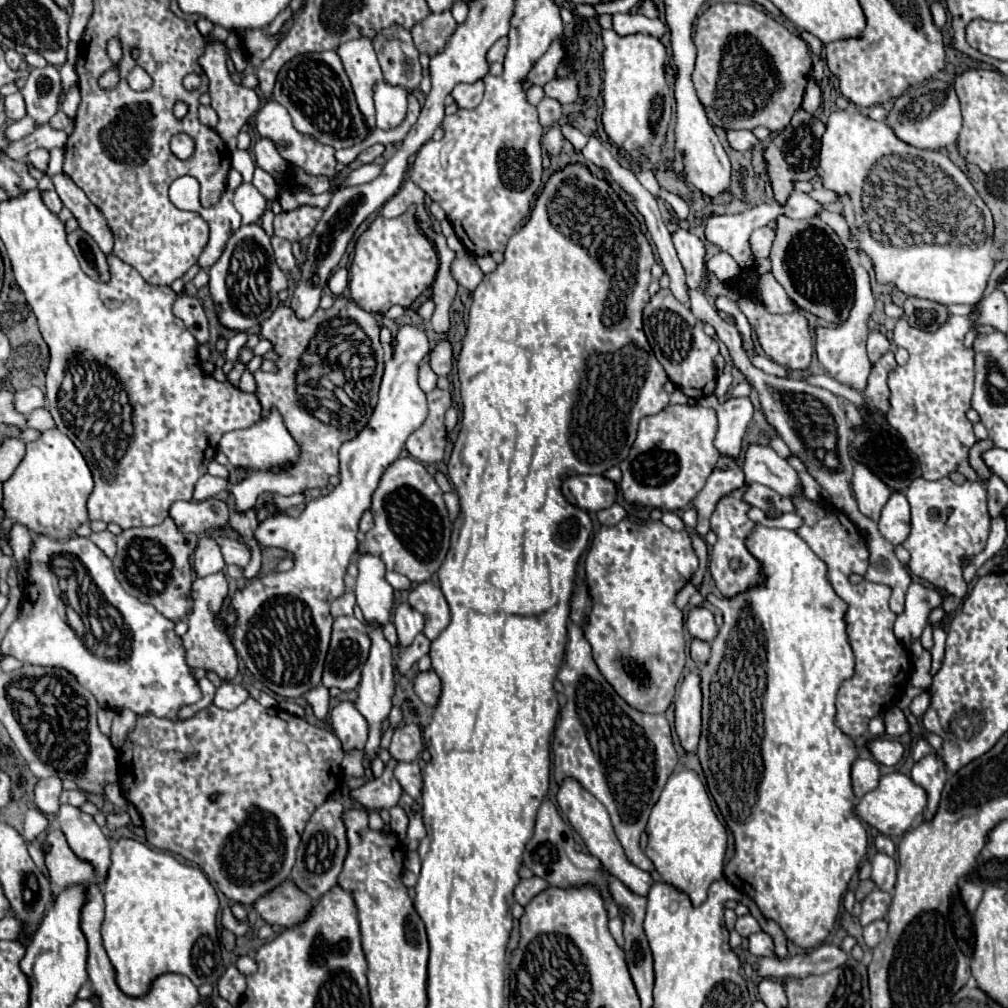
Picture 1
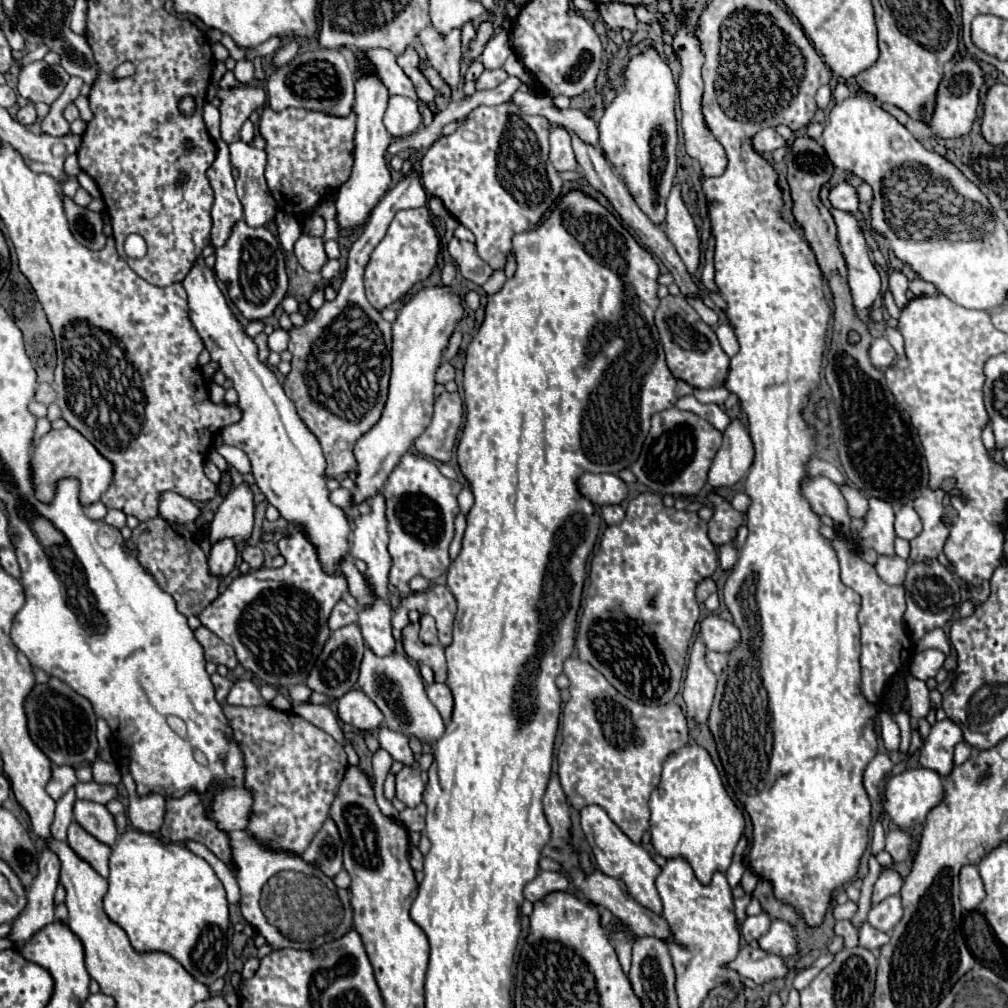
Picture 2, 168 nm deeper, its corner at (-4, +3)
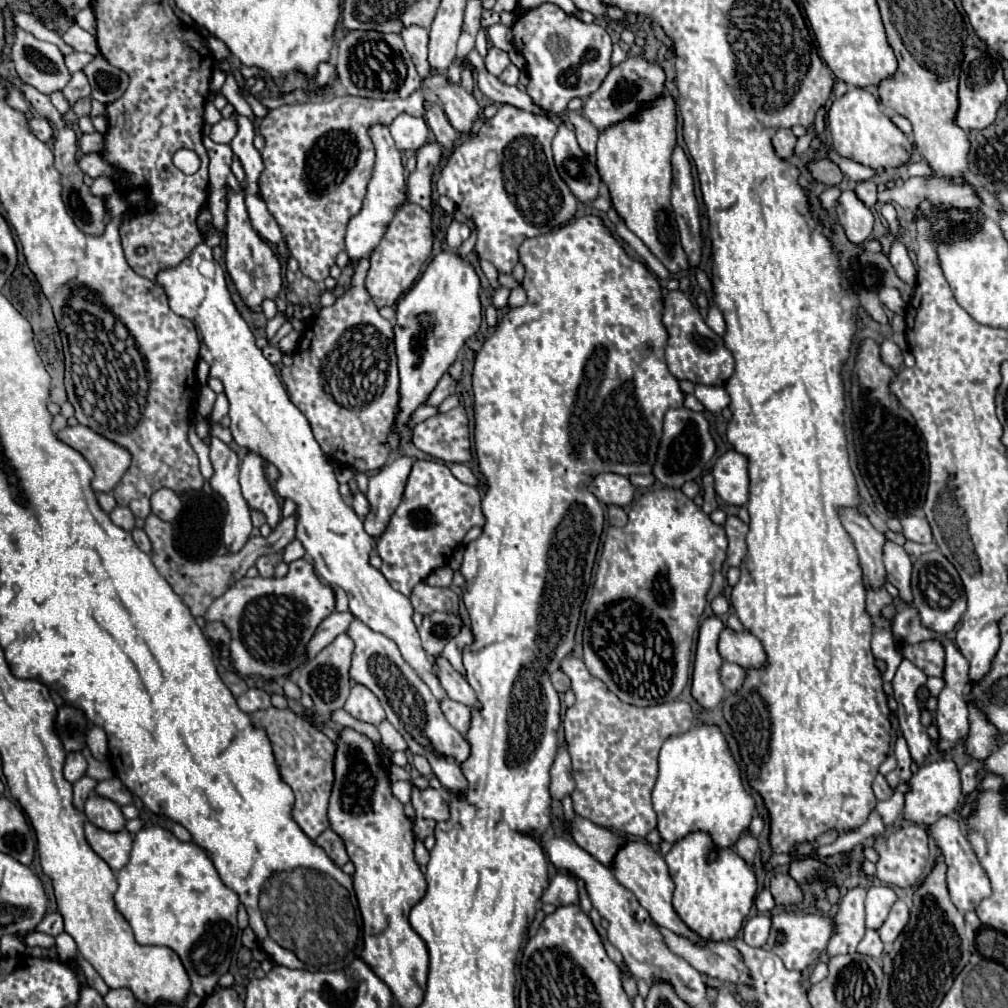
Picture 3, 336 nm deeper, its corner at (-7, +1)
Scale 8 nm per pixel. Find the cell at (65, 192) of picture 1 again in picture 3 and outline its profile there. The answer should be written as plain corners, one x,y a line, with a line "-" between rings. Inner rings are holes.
93,132
93,134
83,134
79,144
81,144
81,148
101,148
103,140
105,140
105,134

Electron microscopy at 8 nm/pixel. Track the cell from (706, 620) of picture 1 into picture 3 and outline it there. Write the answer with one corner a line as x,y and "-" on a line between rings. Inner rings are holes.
725,628
719,638
719,652
727,662
733,662
741,668
763,668
767,664
767,654
761,646
761,642
745,632
733,632
731,628

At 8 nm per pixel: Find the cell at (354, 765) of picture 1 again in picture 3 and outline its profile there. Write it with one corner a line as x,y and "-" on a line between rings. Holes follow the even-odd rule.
347,634
337,636
321,654
317,654
313,660
309,660
301,670
297,678
297,686
309,694
315,702
313,710
313,722
323,724
329,720
329,714
337,708
343,708
347,696
349,696
349,666
351,666
351,654
353,654
353,640

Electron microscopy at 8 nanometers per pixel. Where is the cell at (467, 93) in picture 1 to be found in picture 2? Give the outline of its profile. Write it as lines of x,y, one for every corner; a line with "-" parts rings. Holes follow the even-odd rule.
502,68
496,70
484,70
482,76
476,80
476,90
490,90
496,88
500,82
504,82
508,78
508,74

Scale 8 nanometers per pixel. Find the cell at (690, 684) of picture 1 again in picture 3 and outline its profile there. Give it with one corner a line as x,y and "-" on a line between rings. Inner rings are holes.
709,616
699,628
697,652
695,652
695,670
693,670
693,698
703,708
715,708
723,700
723,684
719,678
719,668
723,658
717,650
719,634
725,628
719,616

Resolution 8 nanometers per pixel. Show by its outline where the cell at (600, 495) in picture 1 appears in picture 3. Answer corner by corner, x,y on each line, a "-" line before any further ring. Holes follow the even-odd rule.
603,472
603,474
597,474
595,480
589,484
589,492
595,494
607,506
609,504
627,506
633,500
635,488
627,476

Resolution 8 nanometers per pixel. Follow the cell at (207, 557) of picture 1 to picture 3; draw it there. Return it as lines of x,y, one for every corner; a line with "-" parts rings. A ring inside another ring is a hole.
249,452
241,460
239,482
241,482
243,498
247,500
249,508
261,510
269,526
276,527
280,521
281,510
275,492
271,488
271,482
265,478
265,470
263,470
265,464
267,460
261,458
261,454

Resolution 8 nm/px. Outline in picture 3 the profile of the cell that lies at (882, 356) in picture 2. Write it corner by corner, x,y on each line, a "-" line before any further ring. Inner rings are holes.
885,340
881,344
881,360
891,366
893,370
901,370
903,368
903,354
899,350
899,346
893,340

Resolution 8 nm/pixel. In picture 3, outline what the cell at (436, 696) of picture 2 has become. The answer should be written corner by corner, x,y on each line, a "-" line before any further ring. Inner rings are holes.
445,698
445,700
441,700
441,710
455,730
459,730
461,734
467,734
469,722
471,722
471,710
467,706
463,706
451,698

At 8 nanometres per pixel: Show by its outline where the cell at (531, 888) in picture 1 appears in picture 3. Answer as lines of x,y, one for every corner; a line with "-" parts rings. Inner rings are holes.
557,874
545,894
541,896
541,902
545,904
555,904
555,906
569,906
569,904
579,904
579,888
577,882
567,876
567,874

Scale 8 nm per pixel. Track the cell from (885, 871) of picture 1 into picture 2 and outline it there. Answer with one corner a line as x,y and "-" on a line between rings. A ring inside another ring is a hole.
882,851
882,854
876,858
882,866
882,872
876,880
876,886
874,886
874,894
872,894
872,902
882,902
886,896
892,896
892,894
898,894
900,888
902,888
902,878
900,874
894,870
894,862
888,852

